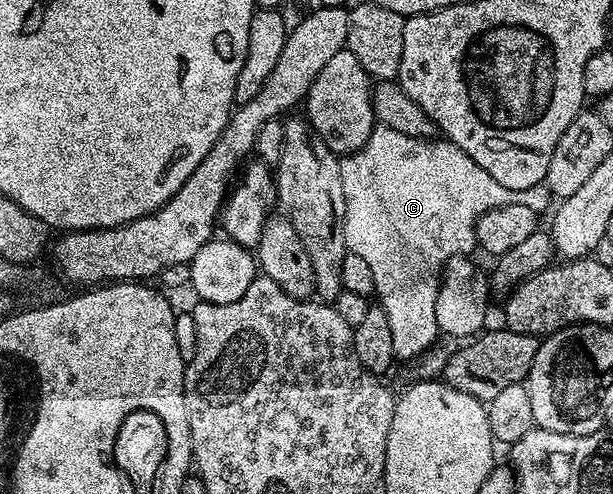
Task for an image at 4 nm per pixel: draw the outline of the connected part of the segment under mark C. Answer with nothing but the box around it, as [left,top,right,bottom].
[340,126,550,362]

